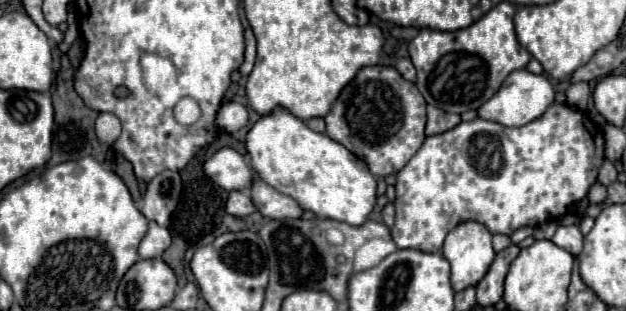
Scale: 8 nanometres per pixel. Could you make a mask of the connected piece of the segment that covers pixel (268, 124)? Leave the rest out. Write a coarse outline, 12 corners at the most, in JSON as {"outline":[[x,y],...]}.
{"outline":[[285,107],[245,137],[253,171],[319,217],[363,225],[363,159]]}

